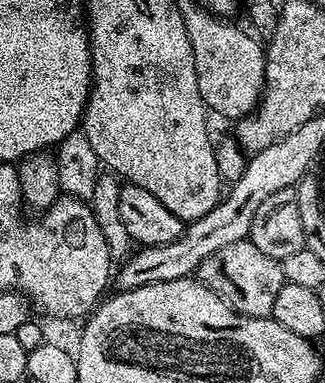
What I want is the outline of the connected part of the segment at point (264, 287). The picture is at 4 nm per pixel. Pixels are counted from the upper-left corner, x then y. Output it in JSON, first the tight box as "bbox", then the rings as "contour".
{"bbox":[214,240,284,318],"contour":[[[250,240],[226,244],[216,253],[216,282],[214,286],[225,302],[239,314],[255,318],[270,318],[274,308],[274,299],[284,287],[284,273],[277,259],[266,256],[259,248],[254,248]]]}

